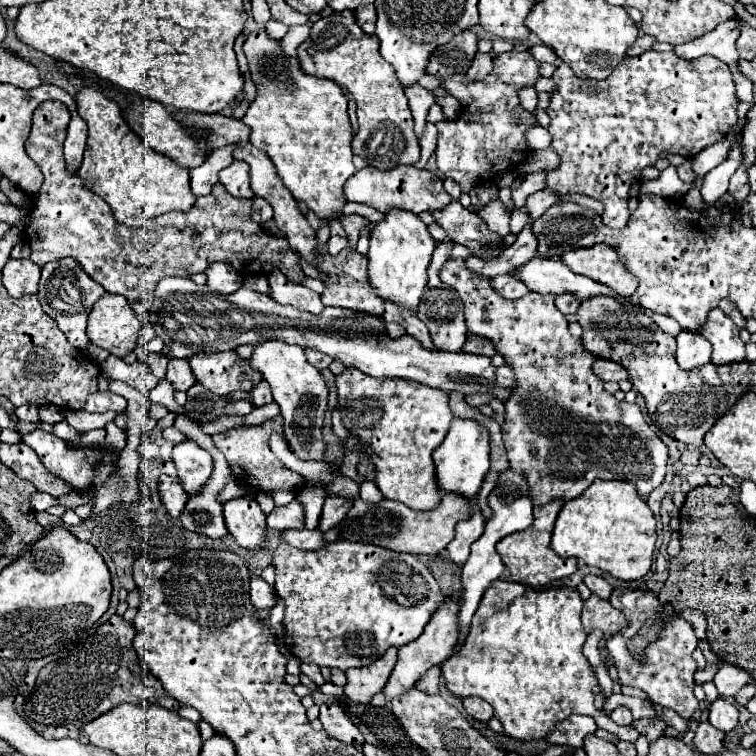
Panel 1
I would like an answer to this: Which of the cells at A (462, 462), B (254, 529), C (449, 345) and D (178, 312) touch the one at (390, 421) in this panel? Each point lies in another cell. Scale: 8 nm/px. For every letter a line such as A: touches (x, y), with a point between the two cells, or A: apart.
A: touches (433, 460)
B: apart
C: apart
D: touches (398, 377)

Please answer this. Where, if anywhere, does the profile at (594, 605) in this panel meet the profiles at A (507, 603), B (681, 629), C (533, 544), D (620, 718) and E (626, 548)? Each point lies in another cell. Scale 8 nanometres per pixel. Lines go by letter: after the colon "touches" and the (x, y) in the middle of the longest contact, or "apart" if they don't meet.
A: touches (580, 620)
B: touches (623, 628)
C: apart
D: apart
E: apart

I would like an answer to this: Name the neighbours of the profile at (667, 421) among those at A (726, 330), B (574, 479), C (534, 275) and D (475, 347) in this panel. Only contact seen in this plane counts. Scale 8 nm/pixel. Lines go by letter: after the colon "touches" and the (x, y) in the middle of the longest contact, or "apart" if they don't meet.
A: touches (726, 364)
B: touches (586, 349)
C: touches (600, 294)
D: apart

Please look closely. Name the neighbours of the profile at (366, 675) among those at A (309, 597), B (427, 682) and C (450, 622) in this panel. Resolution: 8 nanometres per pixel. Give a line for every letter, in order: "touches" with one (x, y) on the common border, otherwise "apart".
A: touches (373, 660)
B: apart
C: touches (391, 670)

